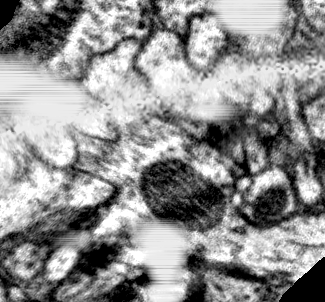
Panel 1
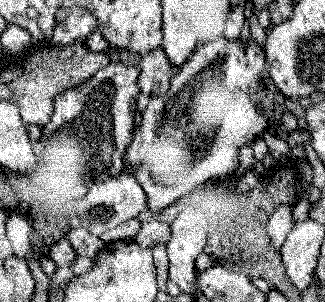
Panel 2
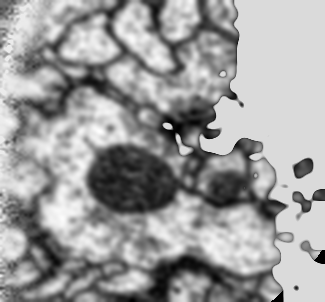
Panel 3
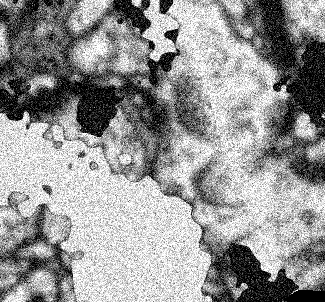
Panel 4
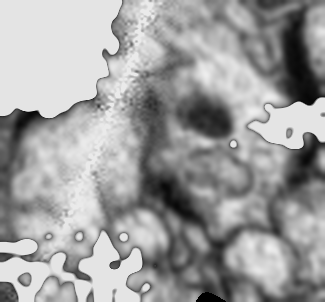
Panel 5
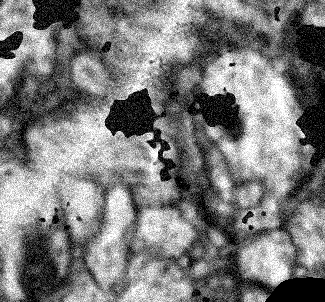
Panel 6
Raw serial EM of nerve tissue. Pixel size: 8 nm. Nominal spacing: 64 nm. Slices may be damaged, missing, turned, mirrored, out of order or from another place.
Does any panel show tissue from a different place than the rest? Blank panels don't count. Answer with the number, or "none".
2

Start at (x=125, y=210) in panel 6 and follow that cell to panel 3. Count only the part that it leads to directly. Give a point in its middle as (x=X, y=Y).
(x=131, y=23)

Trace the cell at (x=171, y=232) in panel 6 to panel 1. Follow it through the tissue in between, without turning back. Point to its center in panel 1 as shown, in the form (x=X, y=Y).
(x=112, y=76)

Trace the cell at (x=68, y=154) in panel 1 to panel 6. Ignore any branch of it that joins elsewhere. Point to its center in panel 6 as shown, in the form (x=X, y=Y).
(x=267, y=262)

